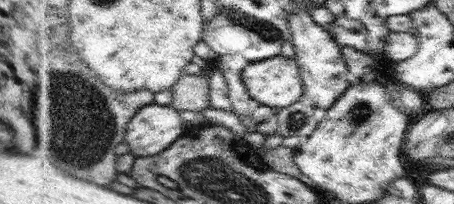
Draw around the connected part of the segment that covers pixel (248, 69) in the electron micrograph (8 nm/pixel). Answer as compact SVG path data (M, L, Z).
M289 51L266 61L255 61L244 68L244 81L253 98L261 104L280 109L293 106L306 94L306 82L301 74L300 60Z

